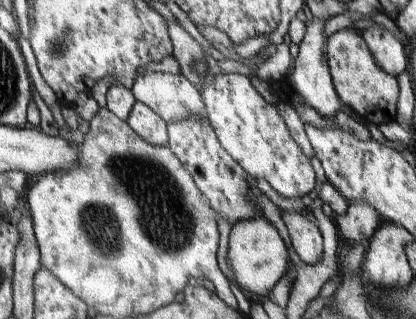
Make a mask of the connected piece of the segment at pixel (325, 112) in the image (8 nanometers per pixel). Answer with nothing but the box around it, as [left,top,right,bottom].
[291,18,343,118]

